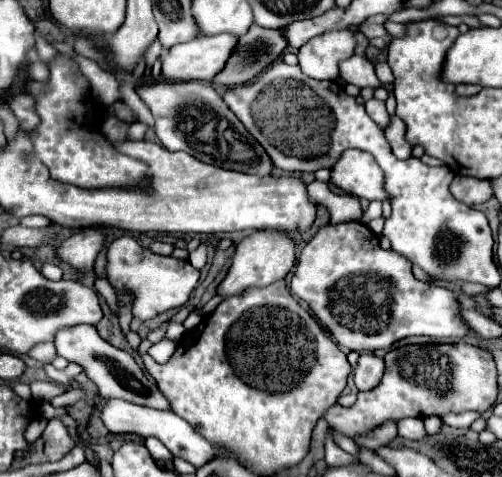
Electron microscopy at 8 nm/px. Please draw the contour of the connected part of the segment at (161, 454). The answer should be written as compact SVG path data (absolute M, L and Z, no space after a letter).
M147 438L145 446L147 446L153 460L173 460L173 454L157 438Z

